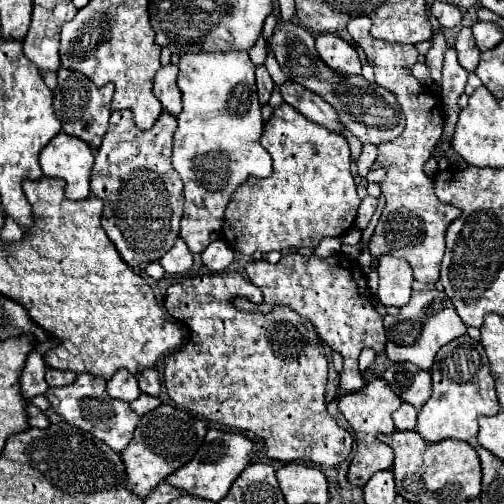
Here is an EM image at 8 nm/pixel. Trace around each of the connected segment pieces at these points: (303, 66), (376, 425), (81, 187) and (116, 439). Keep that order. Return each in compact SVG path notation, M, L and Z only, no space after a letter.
M278 22L272 38L268 40L270 48L274 50L274 56L282 68L282 72L292 80L302 84L304 88L318 94L322 100L326 100L340 116L340 122L360 140L370 144L382 144L386 140L394 140L404 130L404 112L398 104L398 98L394 92L388 92L386 88L378 86L376 82L368 82L362 74L360 76L346 76L338 74L336 70L328 68L316 54L314 48L314 36L298 26L296 22Z
M376 378L368 384L364 384L360 390L342 394L338 398L338 410L344 414L344 418L350 422L350 426L356 434L356 454L348 468L348 480L354 486L364 486L370 480L370 476L374 474L374 470L390 470L392 468L394 452L388 444L382 444L378 440L378 434L394 432L392 412L398 410L400 404L402 404L402 400L394 394L394 390L382 378Z
M60 132L40 154L40 166L46 176L66 180L66 198L84 200L90 196L90 172L94 152L76 138Z
M92 374L76 376L74 384L66 386L66 388L48 388L46 398L50 400L52 408L64 416L64 420L68 424L74 424L76 428L82 428L82 430L98 436L98 440L106 442L116 452L122 452L128 446L128 442L132 440L132 434L134 434L134 428L140 422L140 416L134 410L130 410L130 404L110 398L106 394L106 380L92 376Z

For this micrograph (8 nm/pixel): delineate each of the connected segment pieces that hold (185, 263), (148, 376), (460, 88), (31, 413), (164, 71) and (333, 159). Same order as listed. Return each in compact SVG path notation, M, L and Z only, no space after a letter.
M178 238L176 244L158 262L162 264L162 268L168 274L180 274L180 272L186 272L194 260L192 260L192 252L188 250L186 242L182 238Z
M146 370L142 372L142 376L138 378L138 384L140 384L140 390L150 394L150 396L158 396L160 394L160 380L158 380L158 372L156 370Z
M448 48L444 58L444 70L442 70L442 100L448 110L458 110L458 96L464 92L468 80L468 72L460 66L456 58L456 50Z
M30 404L28 406L28 424L34 428L48 428L50 426L50 420L46 416L46 412L42 412L38 406Z
M166 64L156 72L154 78L154 94L162 102L164 110L178 116L182 112L182 96L176 84L178 76L178 64Z
M288 104L278 106L270 120L264 124L262 146L270 152L274 162L274 172L268 178L250 176L240 192L234 194L226 208L226 220L222 226L222 234L226 244L244 256L252 256L254 252L272 252L284 250L288 246L300 248L316 248L326 236L340 236L352 228L356 220L356 212L360 206L360 196L356 192L356 184L350 172L350 146L342 134L334 134L320 124L306 120L298 110Z

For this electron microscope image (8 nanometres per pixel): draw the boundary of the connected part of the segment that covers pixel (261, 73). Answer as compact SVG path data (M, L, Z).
M256 66L256 86L258 86L258 96L260 96L260 104L266 104L272 90L274 90L274 80L268 74L266 66Z

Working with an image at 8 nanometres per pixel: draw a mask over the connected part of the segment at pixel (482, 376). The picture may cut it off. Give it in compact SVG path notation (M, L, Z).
M460 336L458 340L440 348L430 368L432 374L432 396L418 412L416 432L428 442L440 442L446 438L472 442L478 436L478 418L496 416L500 404L494 392L494 378L490 376L488 358L484 346L470 336Z

